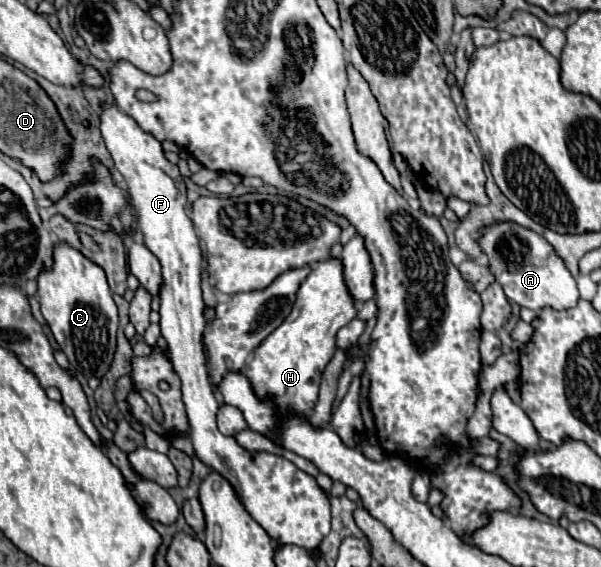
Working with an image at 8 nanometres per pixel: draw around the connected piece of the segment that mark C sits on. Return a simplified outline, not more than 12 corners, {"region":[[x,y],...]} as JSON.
{"region":[[68,243],[36,281],[72,369],[102,377],[118,311],[102,267]]}

